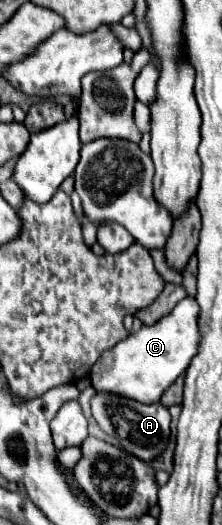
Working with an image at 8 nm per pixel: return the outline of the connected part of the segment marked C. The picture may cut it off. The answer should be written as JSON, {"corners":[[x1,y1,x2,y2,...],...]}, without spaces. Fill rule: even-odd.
{"corners":[[192,297,182,299,174,311,152,327,142,327,138,333,120,341,116,347,100,357,100,363,90,371,96,391,112,391,140,403,156,403,160,395,188,369,192,357,198,353,200,307]]}

